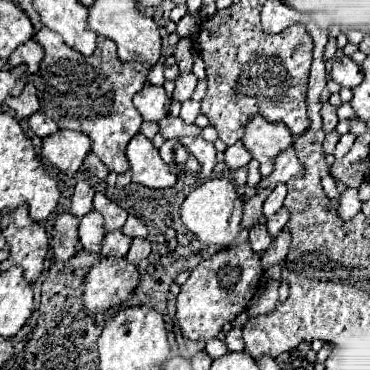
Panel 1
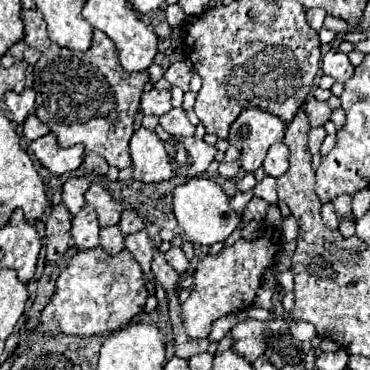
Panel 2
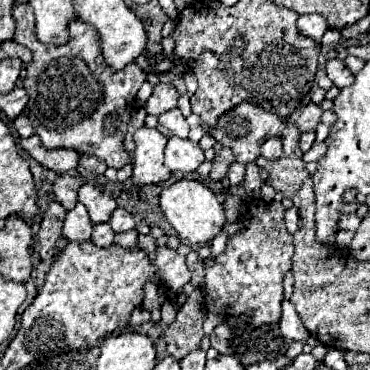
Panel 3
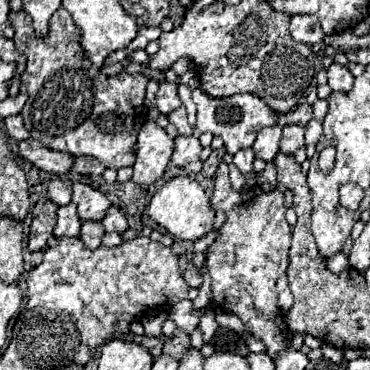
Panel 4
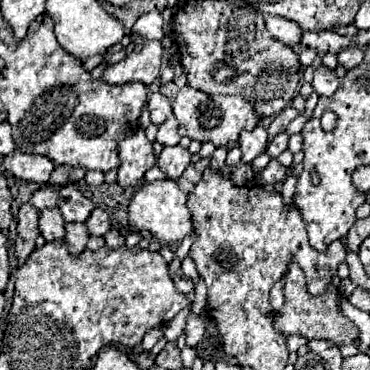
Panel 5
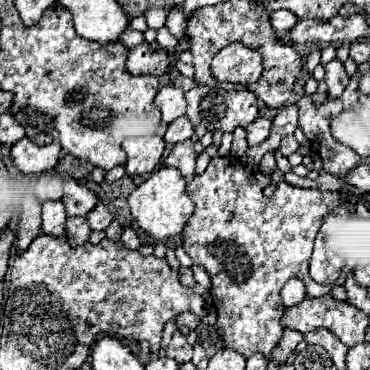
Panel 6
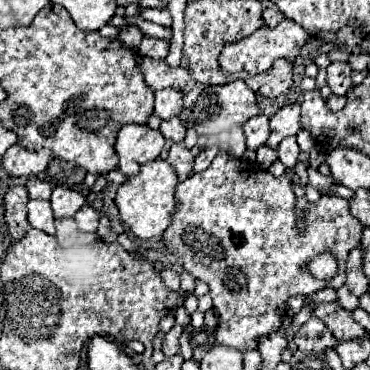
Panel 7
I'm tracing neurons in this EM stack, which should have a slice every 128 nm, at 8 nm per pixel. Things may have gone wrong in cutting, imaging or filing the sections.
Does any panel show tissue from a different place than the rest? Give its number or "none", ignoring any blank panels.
none

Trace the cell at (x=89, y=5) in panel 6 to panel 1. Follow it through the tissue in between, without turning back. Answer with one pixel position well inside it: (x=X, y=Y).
(x=139, y=40)

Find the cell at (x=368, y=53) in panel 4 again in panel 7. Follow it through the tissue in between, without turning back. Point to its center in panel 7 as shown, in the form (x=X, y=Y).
(x=361, y=62)

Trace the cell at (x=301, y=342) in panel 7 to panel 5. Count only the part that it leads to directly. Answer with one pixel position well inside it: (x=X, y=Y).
(x=331, y=354)

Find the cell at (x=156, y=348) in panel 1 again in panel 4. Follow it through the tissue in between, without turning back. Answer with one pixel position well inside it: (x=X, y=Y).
(x=124, y=367)

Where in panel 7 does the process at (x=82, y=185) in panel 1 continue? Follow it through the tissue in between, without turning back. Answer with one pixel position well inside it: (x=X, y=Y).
(x=38, y=189)

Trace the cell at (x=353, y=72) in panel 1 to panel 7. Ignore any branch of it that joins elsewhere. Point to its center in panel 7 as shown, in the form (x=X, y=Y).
(x=339, y=75)

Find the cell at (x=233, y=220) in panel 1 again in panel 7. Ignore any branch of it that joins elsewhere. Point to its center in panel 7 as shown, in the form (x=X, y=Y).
(x=145, y=203)

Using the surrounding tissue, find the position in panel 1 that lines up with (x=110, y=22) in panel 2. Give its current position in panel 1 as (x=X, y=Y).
(x=107, y=19)

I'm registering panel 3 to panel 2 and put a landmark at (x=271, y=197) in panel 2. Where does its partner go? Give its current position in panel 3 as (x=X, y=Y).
(x=270, y=196)

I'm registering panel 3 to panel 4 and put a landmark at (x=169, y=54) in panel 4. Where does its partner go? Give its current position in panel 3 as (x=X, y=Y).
(x=168, y=52)

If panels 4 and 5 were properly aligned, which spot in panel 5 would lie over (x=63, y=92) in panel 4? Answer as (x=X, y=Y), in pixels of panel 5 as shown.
(x=50, y=98)

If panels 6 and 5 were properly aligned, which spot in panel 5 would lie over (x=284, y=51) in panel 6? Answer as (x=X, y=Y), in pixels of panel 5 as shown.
(x=274, y=55)

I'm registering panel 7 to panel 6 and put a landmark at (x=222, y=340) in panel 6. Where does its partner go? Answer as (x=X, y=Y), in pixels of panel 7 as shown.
(x=220, y=343)

